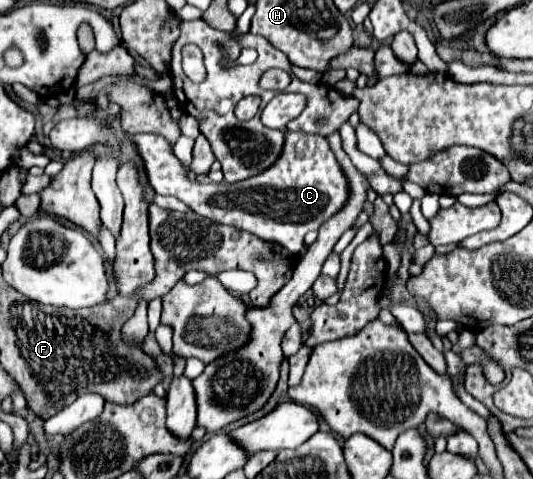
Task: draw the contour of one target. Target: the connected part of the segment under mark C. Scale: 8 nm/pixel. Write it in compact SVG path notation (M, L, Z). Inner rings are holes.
M286 131L284 151L280 161L260 173L260 177L250 177L240 183L218 183L202 185L188 179L188 169L172 153L172 145L162 135L134 135L134 143L146 163L146 173L150 185L158 195L178 197L182 203L192 207L198 215L218 221L222 225L232 225L236 229L250 231L264 241L274 241L286 247L292 255L304 257L306 245L304 235L308 231L318 231L324 221L334 217L350 197L350 183L344 175L334 151L326 137L292 133Z

